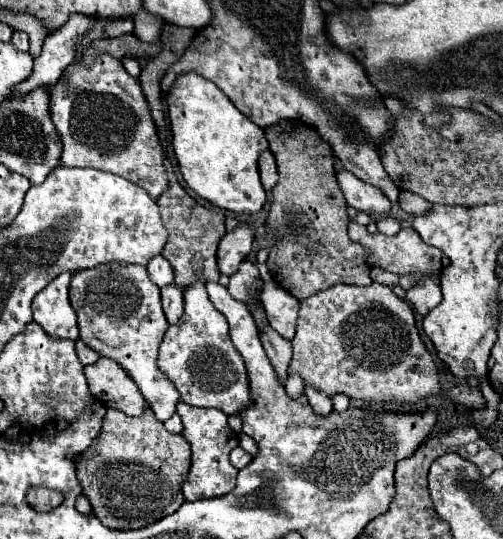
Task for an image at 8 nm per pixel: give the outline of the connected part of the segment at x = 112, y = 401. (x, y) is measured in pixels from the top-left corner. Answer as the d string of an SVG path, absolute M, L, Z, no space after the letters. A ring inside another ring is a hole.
M100 358L96 364L84 366L90 394L106 408L118 408L128 416L140 416L150 404L142 398L136 382L110 358Z

